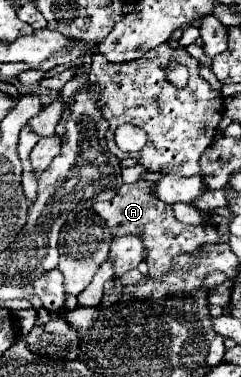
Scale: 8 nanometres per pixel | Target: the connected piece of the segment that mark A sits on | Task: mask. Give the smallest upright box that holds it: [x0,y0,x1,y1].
[94,181,218,279]

